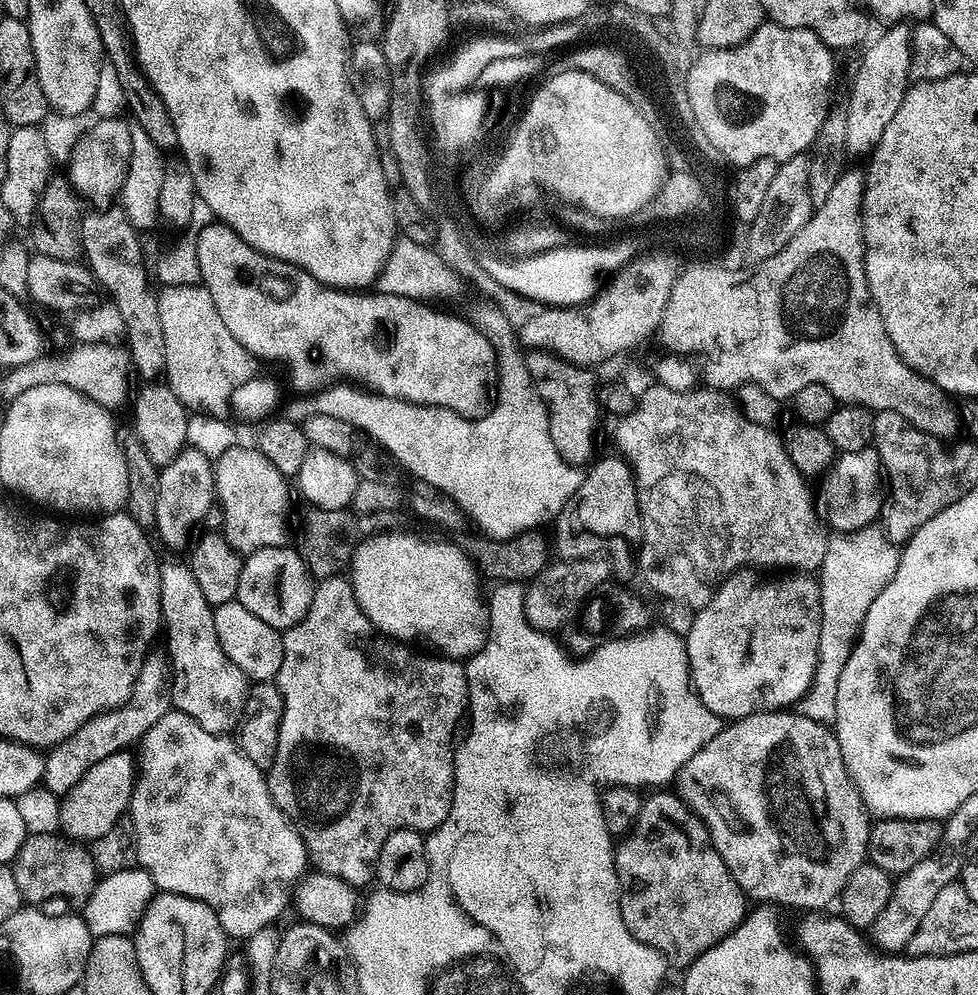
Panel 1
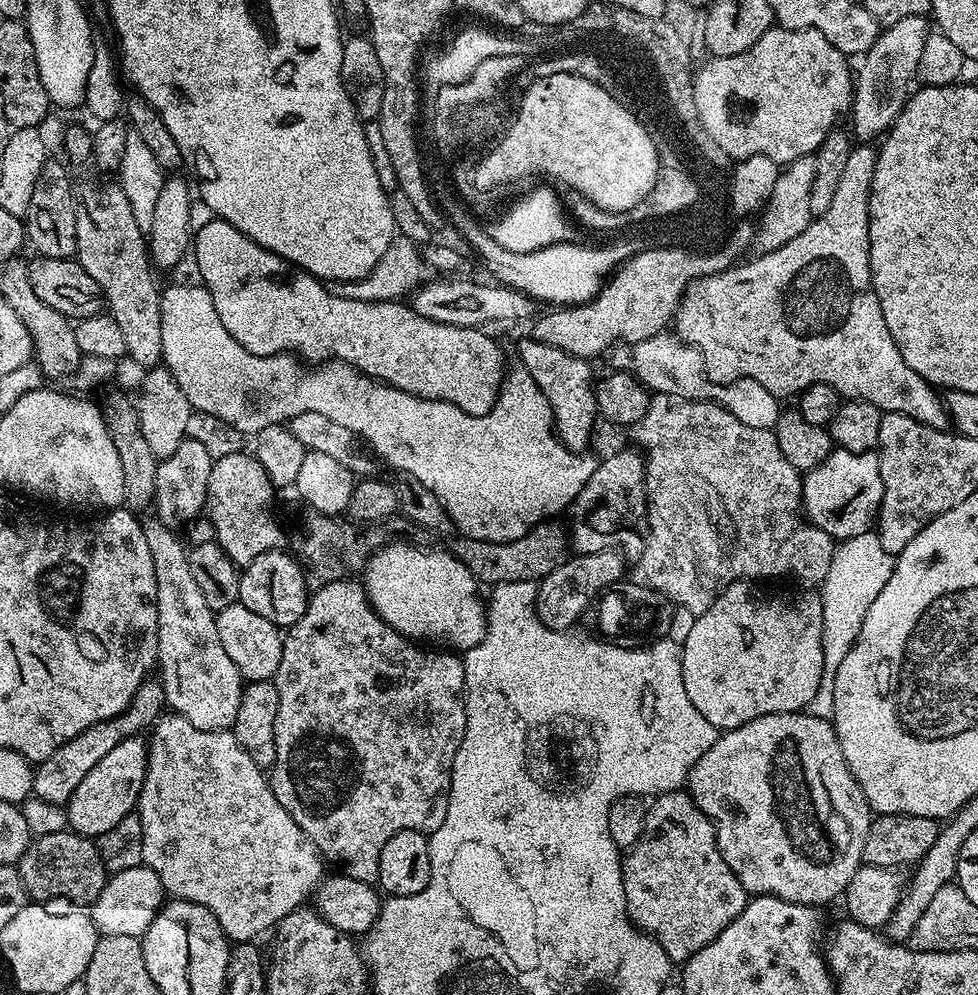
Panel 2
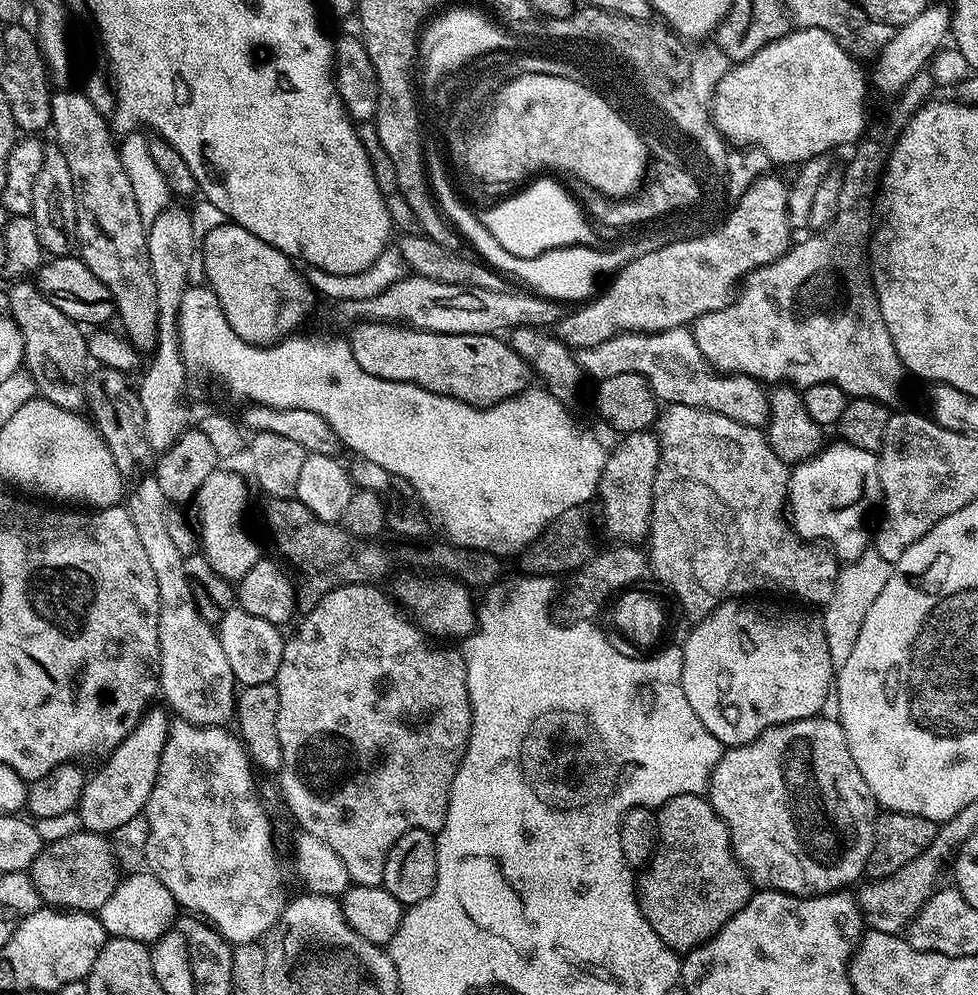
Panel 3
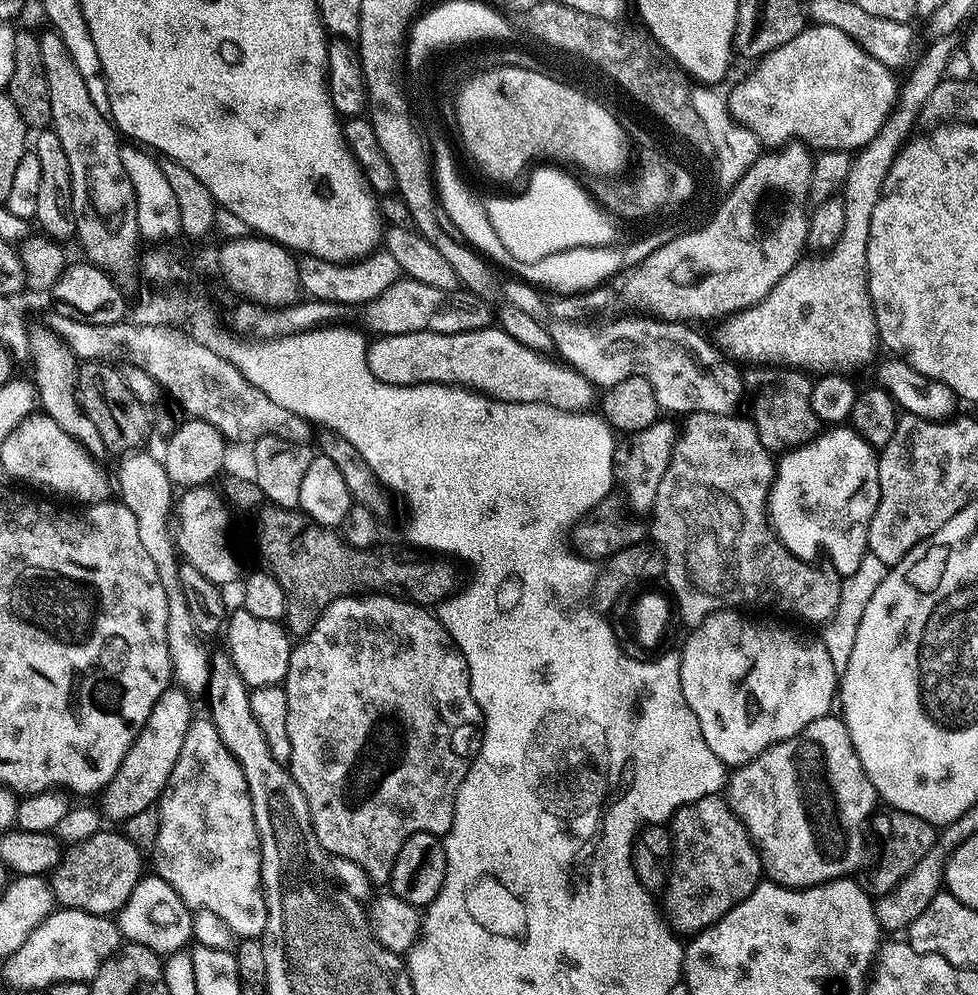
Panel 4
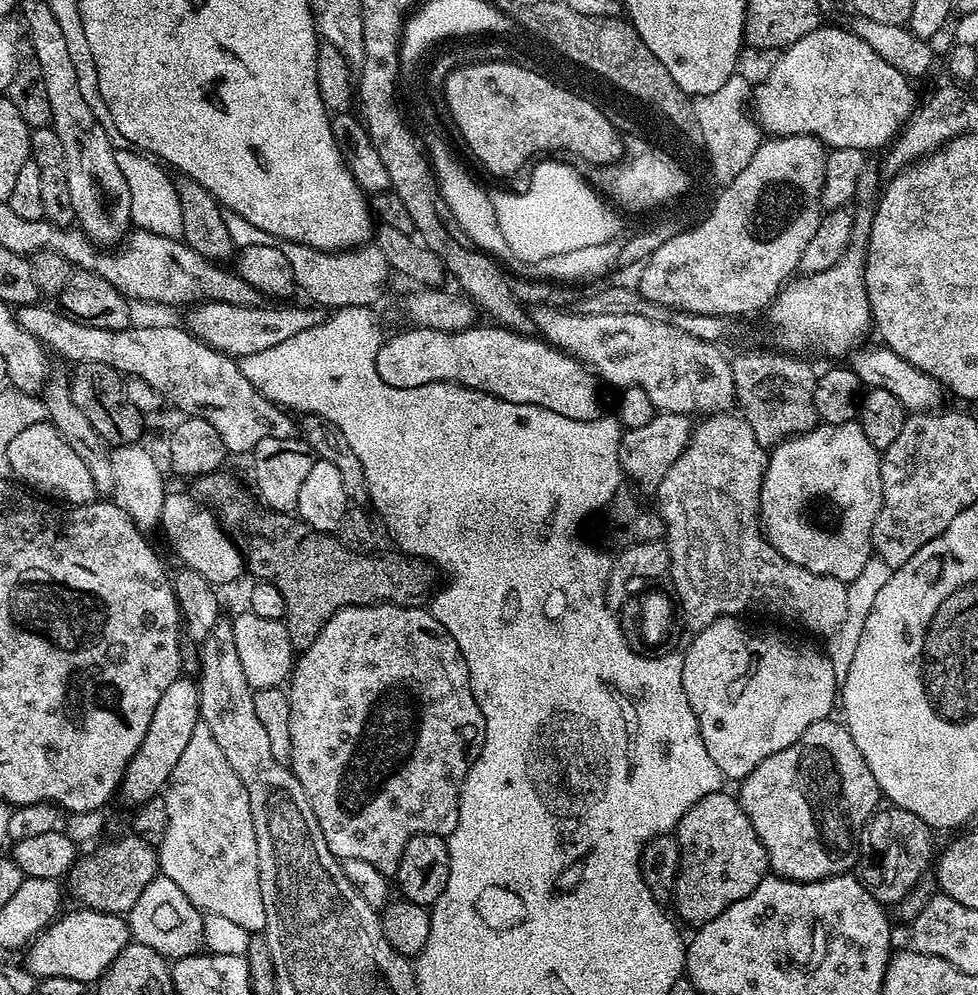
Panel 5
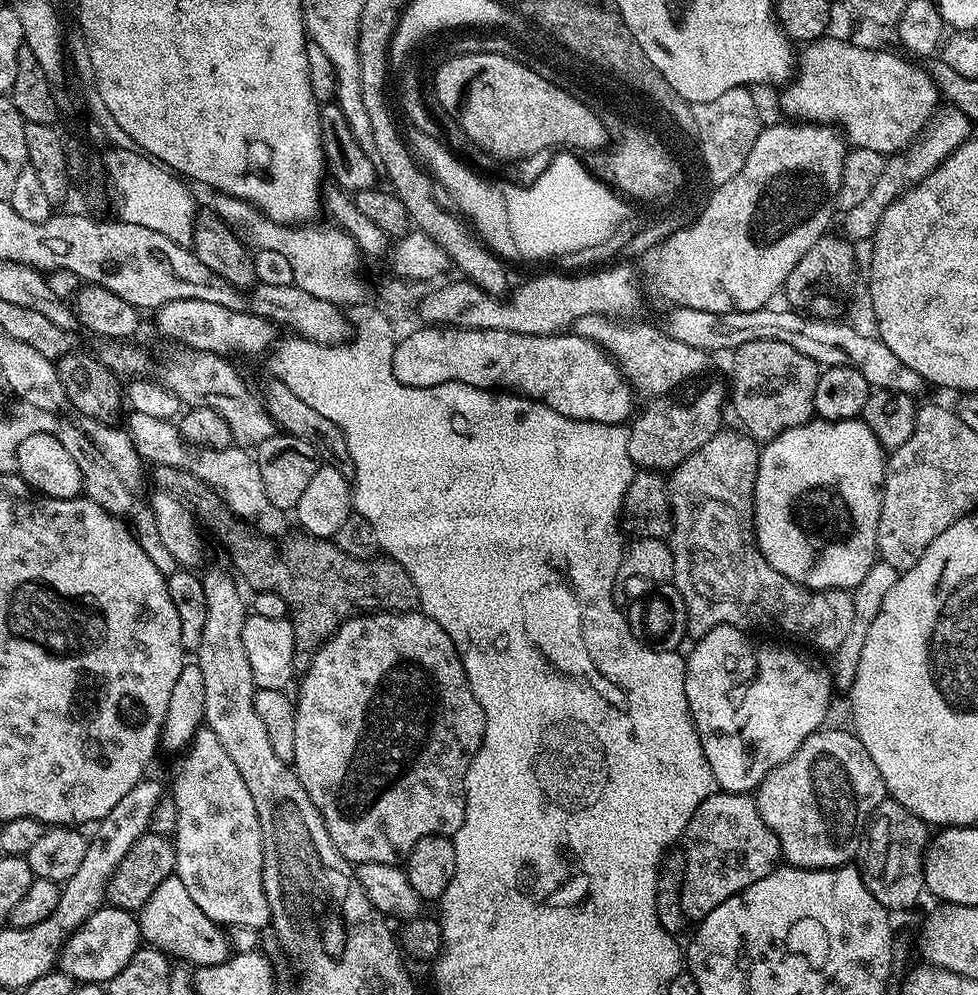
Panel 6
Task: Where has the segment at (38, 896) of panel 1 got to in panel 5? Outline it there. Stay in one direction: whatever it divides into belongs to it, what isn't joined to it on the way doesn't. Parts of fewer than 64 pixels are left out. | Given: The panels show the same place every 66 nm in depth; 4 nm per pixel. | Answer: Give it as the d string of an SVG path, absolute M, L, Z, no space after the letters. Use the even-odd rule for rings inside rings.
M127 834L117 844L104 844L93 850L89 856L81 855L66 875L66 888L86 908L96 912L127 914L138 902L138 894L150 886L160 872L160 858L157 849L143 837Z

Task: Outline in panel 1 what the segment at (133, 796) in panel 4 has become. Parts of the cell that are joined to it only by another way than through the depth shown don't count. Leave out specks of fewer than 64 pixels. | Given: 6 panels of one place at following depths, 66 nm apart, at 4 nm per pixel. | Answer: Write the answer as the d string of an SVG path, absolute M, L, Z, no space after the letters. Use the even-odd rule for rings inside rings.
M129 751L115 752L101 762L96 762L71 790L61 797L59 831L68 839L77 842L91 842L101 838L127 813L134 788L135 761Z

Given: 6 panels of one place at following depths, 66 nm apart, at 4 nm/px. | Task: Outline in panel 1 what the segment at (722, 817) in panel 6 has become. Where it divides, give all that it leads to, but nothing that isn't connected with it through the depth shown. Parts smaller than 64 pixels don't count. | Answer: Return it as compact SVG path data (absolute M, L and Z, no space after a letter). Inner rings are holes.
M668 790L653 791L656 793L641 803L634 827L615 845L620 913L626 930L630 930L638 942L658 950L669 965L677 964L684 970L744 921L746 897L738 882L734 882L726 862L722 862L718 850L714 850L704 824L675 791L664 791Z

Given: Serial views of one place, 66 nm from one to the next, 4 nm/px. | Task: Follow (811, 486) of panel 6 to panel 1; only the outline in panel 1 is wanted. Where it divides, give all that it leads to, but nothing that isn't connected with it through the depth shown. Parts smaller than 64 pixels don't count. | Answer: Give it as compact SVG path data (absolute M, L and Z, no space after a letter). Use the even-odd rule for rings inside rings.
M869 446L857 452L839 453L835 464L828 469L824 482L822 512L827 523L836 532L859 532L877 523L886 503L886 496L882 491L880 456L875 448Z

